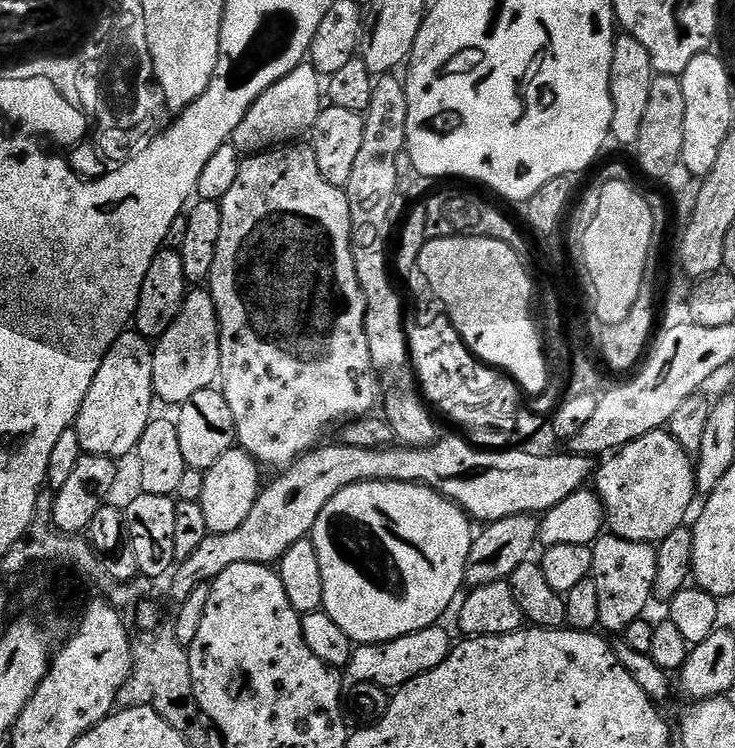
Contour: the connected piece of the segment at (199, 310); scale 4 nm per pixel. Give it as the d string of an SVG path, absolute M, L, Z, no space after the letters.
M189 291L178 318L155 341L152 350L152 390L157 401L179 406L194 394L213 387L220 378L220 319L211 291Z

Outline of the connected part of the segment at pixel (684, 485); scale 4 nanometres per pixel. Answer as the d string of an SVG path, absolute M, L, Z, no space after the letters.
M661 430L646 434L609 455L604 462L601 468L599 465L595 469L594 491L604 504L606 528L611 535L626 538L630 542L655 546L674 530L685 527L687 520L684 519L688 516L688 507L691 506L692 499L697 499L698 496L694 460L689 453L682 450L682 446L678 446L678 442L674 442L670 433Z

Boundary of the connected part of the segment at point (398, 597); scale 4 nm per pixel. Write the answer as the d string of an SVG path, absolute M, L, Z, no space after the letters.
M364 480L360 484L346 486L346 490L338 490L338 494L334 494L334 498L330 498L330 502L326 502L322 514L318 514L318 518L314 522L310 539L318 554L318 566L321 567L323 611L334 620L335 625L342 630L342 634L346 634L353 642L379 642L402 638L406 634L414 634L418 630L435 628L443 621L440 619L443 618L444 611L452 603L454 603L453 605L457 603L458 597L461 595L460 588L465 587L466 558L470 558L474 524L468 513L463 512L452 500L438 495L433 488L425 488L423 484Z

